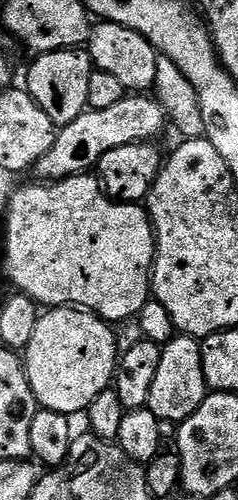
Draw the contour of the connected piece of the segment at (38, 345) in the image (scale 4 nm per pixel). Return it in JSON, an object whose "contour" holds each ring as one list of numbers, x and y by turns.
{"contour":[[74,306,44,311,25,349,25,367,36,405,54,412,86,413,97,394,112,387,116,363,114,327,94,312]]}

